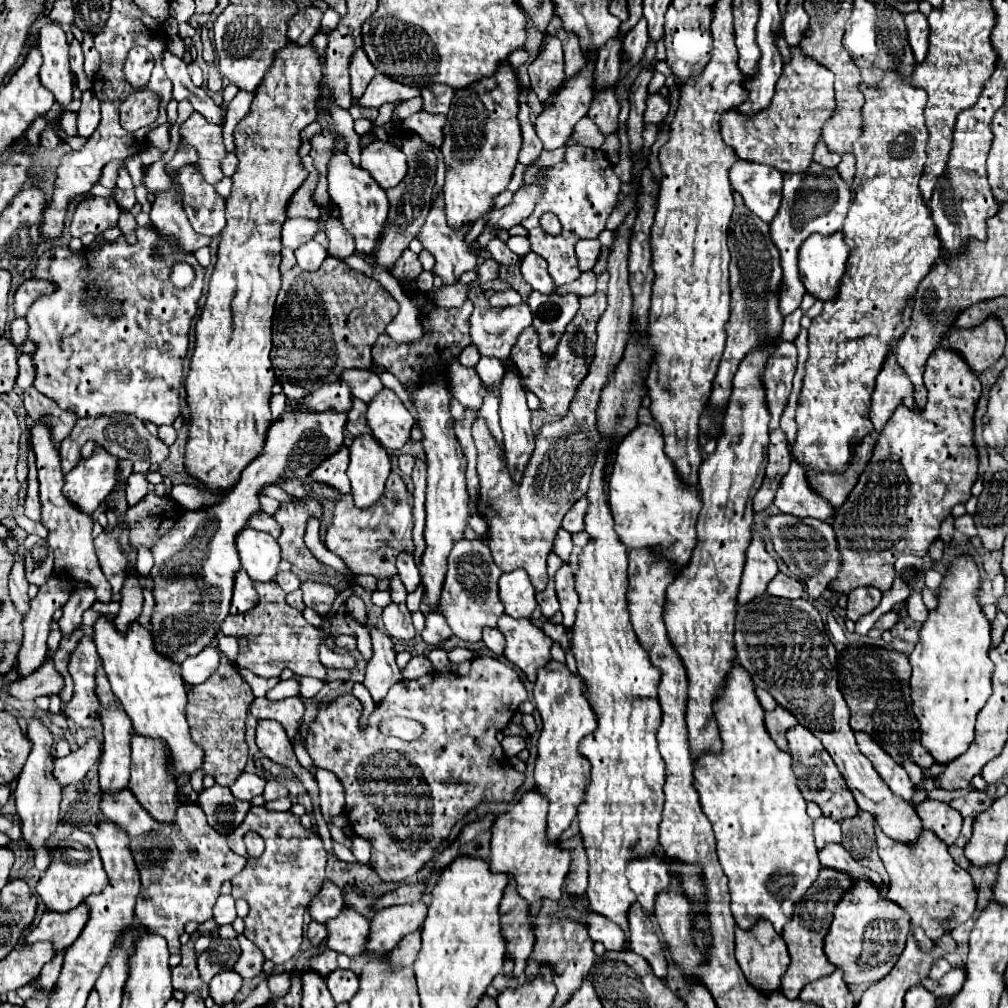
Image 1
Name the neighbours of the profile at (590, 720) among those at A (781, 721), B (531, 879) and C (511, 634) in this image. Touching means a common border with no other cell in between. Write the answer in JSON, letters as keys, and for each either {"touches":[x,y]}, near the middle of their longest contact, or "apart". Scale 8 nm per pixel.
{"A":"apart","B":{"touches":[546,815]},"C":{"touches":[539,669]}}

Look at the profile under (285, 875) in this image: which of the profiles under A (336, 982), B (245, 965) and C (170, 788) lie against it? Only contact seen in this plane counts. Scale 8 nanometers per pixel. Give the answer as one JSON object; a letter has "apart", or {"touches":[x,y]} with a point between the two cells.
{"A":"apart","B":{"touches":[255,945]},"C":"apart"}

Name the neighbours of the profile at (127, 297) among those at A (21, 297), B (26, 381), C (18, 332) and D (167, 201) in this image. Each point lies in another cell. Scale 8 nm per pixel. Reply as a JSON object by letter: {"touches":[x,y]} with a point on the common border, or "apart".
{"A":{"touches":[41,294]},"B":{"touches":[34,369]},"C":{"touches":[27,327]},"D":{"touches":[173,237]}}

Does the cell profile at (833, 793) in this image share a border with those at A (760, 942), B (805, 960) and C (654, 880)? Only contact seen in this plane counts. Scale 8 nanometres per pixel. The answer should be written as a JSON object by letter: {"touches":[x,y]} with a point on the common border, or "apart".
{"A":"apart","B":"apart","C":"apart"}

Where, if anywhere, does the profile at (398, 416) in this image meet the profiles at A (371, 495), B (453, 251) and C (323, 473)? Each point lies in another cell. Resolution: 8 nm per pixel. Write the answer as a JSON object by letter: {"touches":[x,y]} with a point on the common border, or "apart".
{"A":{"touches":[380,443]},"B":"apart","C":"apart"}

